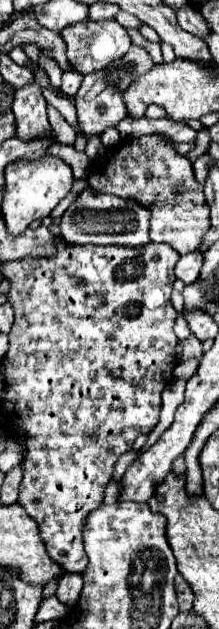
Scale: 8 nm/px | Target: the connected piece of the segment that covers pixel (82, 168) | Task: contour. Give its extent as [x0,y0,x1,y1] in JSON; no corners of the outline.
[45,142,93,179]

